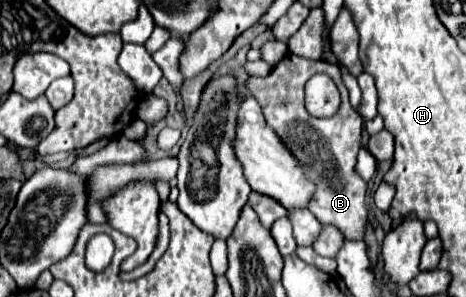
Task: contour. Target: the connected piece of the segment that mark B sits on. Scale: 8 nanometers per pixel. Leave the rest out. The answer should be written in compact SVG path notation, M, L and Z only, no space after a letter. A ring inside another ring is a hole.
M289 53L273 67L267 77L251 77L247 81L247 89L261 103L267 123L285 139L293 155L297 155L297 159L305 165L309 179L315 179L317 195L313 203L309 203L309 211L323 225L335 225L345 235L345 239L363 239L369 223L369 209L365 203L367 183L355 173L355 161L361 149L363 119L353 111L349 103L349 91L341 79L339 67L327 61L309 61ZM315 73L329 75L341 91L341 109L331 119L311 117L303 105L305 83Z

